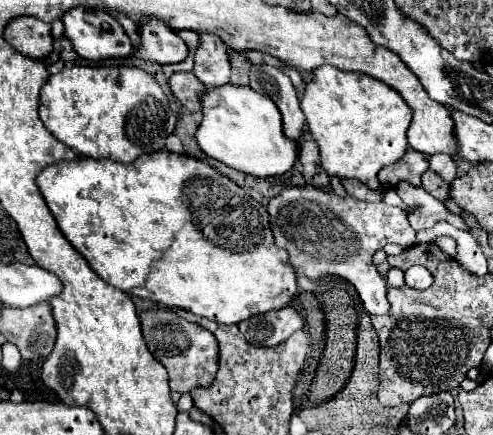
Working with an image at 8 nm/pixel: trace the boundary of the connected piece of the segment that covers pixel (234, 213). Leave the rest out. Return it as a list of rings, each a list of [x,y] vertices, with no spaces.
[[[159,150],[159,152],[153,152],[149,156],[139,156],[133,164],[121,164],[121,162],[113,162],[109,158],[101,158],[101,160],[95,160],[95,158],[61,160],[61,162],[55,162],[55,164],[43,168],[35,182],[37,182],[45,202],[49,206],[51,214],[57,220],[59,230],[71,242],[71,246],[89,262],[89,266],[107,284],[111,284],[111,286],[115,286],[115,288],[119,288],[127,294],[135,294],[139,298],[149,298],[149,300],[159,302],[163,306],[183,308],[183,310],[189,310],[193,314],[199,314],[199,316],[205,316],[209,320],[217,320],[217,322],[223,322],[223,324],[239,324],[241,320],[247,320],[251,316],[287,306],[297,292],[295,270],[289,264],[289,256],[287,256],[285,250],[277,248],[275,242],[273,242],[273,232],[269,228],[267,208],[263,204],[255,202],[241,186],[237,186],[233,180],[229,180],[227,176],[223,176],[219,170],[211,168],[203,160],[183,156],[183,154],[173,154],[169,150]]]

